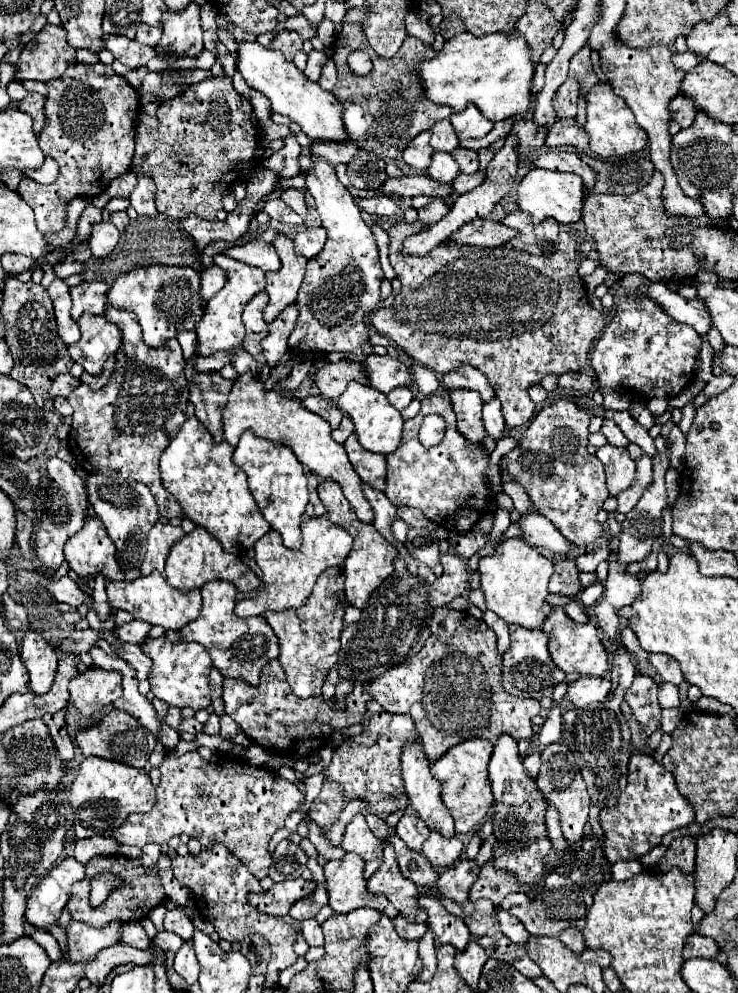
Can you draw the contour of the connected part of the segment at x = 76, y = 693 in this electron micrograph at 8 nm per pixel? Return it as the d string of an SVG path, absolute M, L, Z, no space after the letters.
M91 666L85 674L73 678L73 682L69 684L69 694L75 708L85 718L91 718L95 712L103 710L119 698L119 674L111 674L107 670Z

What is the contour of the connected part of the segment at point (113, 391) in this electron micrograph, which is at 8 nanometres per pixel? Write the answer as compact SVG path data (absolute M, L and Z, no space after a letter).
M107 304L105 318L109 322L113 322L123 334L123 342L115 354L115 370L113 370L107 386L103 386L103 390L89 392L83 384L79 384L69 394L67 402L73 406L73 416L71 416L73 424L71 424L67 446L69 446L71 454L75 456L81 470L85 470L89 474L139 480L155 496L159 514L163 518L181 518L183 512L181 512L179 502L175 502L171 498L171 494L167 494L167 490L163 490L163 484L159 478L159 456L167 448L171 438L175 438L175 434L179 432L179 426L183 426L185 408L189 404L189 384L185 378L185 358L181 354L181 346L175 338L171 342L167 342L167 346L161 346L159 350L151 350L149 346L145 346L145 342L141 340L141 326L137 322L137 316L131 310L119 310L119 308L113 308L111 304Z

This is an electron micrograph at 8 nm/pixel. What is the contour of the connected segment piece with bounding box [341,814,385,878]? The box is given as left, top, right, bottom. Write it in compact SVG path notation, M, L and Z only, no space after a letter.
M357 814L347 824L347 830L345 830L341 846L343 846L345 852L355 852L355 854L359 854L365 860L365 878L371 878L379 870L381 860L383 860L385 842L379 840L369 830L363 814Z

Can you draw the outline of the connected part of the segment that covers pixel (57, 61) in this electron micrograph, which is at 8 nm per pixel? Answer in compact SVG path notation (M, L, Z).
M45 24L35 36L33 48L23 48L17 60L17 80L49 82L59 78L67 66L75 64L75 48L67 46L63 26Z

